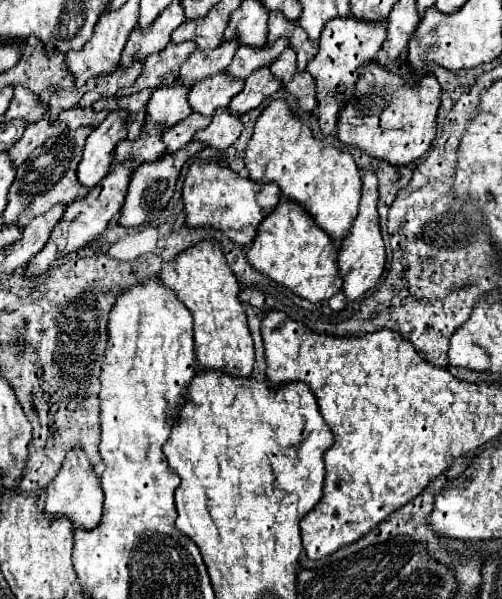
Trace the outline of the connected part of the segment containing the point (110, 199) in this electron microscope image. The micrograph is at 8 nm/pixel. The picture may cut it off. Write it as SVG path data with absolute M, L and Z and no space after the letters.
M123 161L123 163L115 163L113 169L109 171L109 175L97 183L95 189L91 189L83 199L77 199L75 203L69 203L65 209L63 219L57 223L55 231L51 233L51 239L47 241L47 245L27 263L27 273L29 275L39 275L45 273L51 263L57 261L57 257L63 257L79 247L85 247L87 243L91 243L93 239L97 239L109 225L109 221L115 217L115 213L123 207L125 195L127 195L127 187L133 175L133 163L131 161Z

